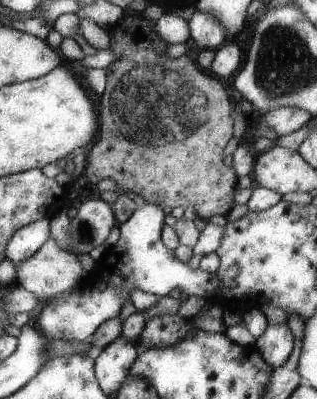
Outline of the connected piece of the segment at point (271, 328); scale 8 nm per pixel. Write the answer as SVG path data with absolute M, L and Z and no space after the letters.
M288 322L277 324L268 324L264 334L255 343L272 368L282 367L298 344Z

